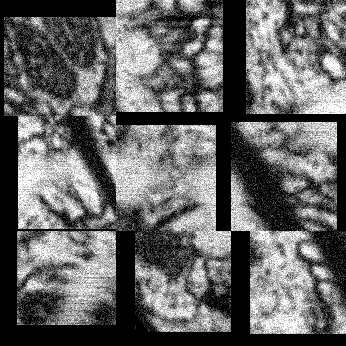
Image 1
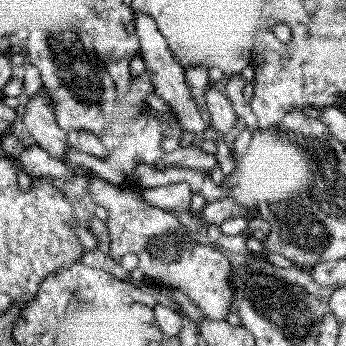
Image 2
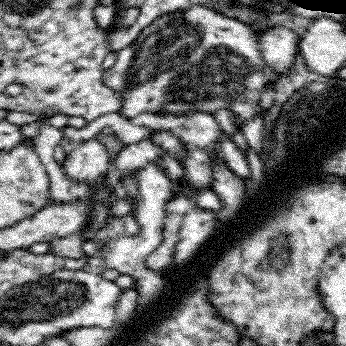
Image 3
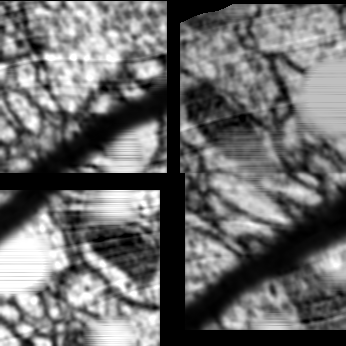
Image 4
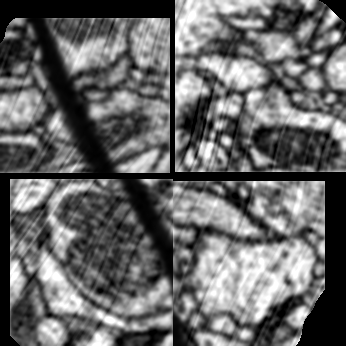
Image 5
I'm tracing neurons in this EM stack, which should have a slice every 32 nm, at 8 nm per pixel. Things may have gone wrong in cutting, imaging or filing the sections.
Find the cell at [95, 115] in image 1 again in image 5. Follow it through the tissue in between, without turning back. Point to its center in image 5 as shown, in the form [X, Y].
[30, 191]

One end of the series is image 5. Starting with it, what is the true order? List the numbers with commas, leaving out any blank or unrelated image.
5, 4, 2, 3, 1

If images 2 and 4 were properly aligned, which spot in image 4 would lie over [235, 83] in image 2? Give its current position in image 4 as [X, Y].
[24, 73]

